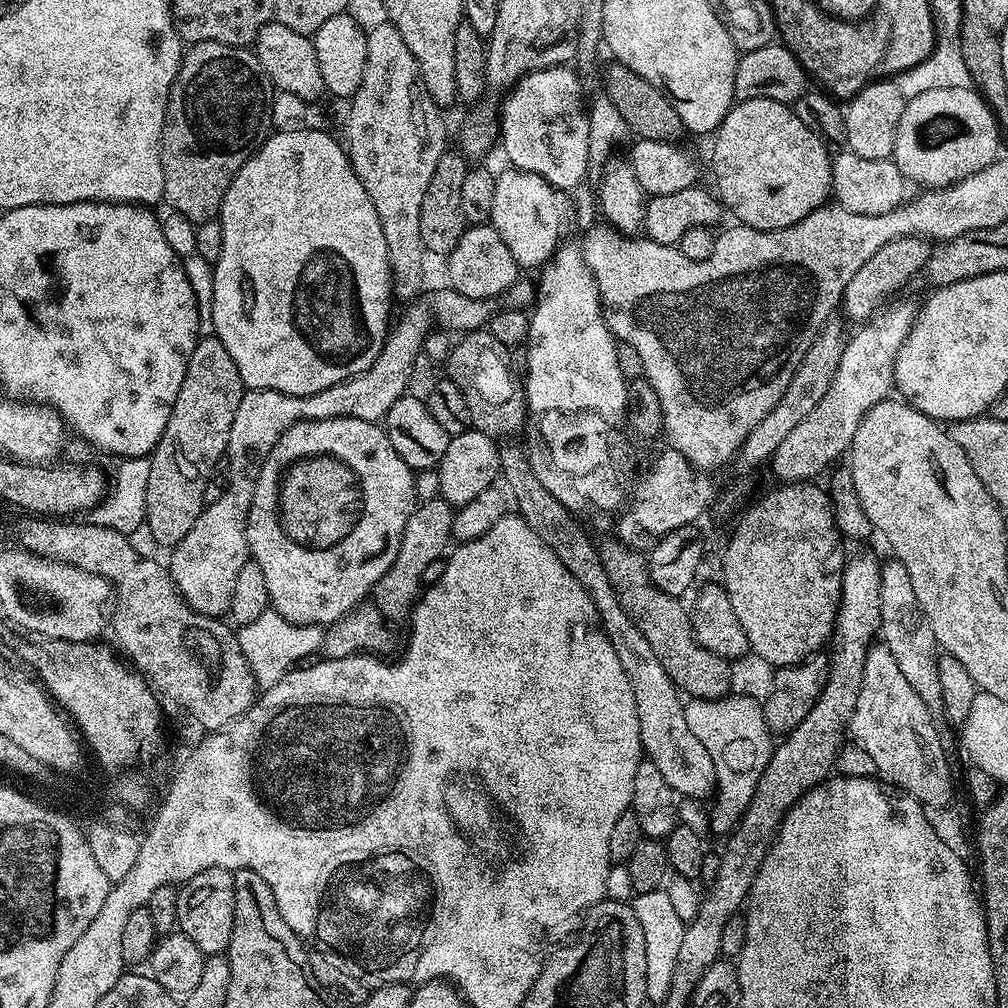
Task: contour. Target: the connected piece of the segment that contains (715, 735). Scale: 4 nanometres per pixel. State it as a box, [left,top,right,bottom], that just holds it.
[683,694,773,833]

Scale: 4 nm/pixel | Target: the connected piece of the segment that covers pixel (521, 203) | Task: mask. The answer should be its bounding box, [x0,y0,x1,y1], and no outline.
[490,168,572,267]

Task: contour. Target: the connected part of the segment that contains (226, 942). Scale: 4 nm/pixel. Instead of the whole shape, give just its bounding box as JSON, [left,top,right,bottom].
[176,868,234,957]

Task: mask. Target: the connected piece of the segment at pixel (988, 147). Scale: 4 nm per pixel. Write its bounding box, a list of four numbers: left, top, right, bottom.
[891,87,1002,189]

